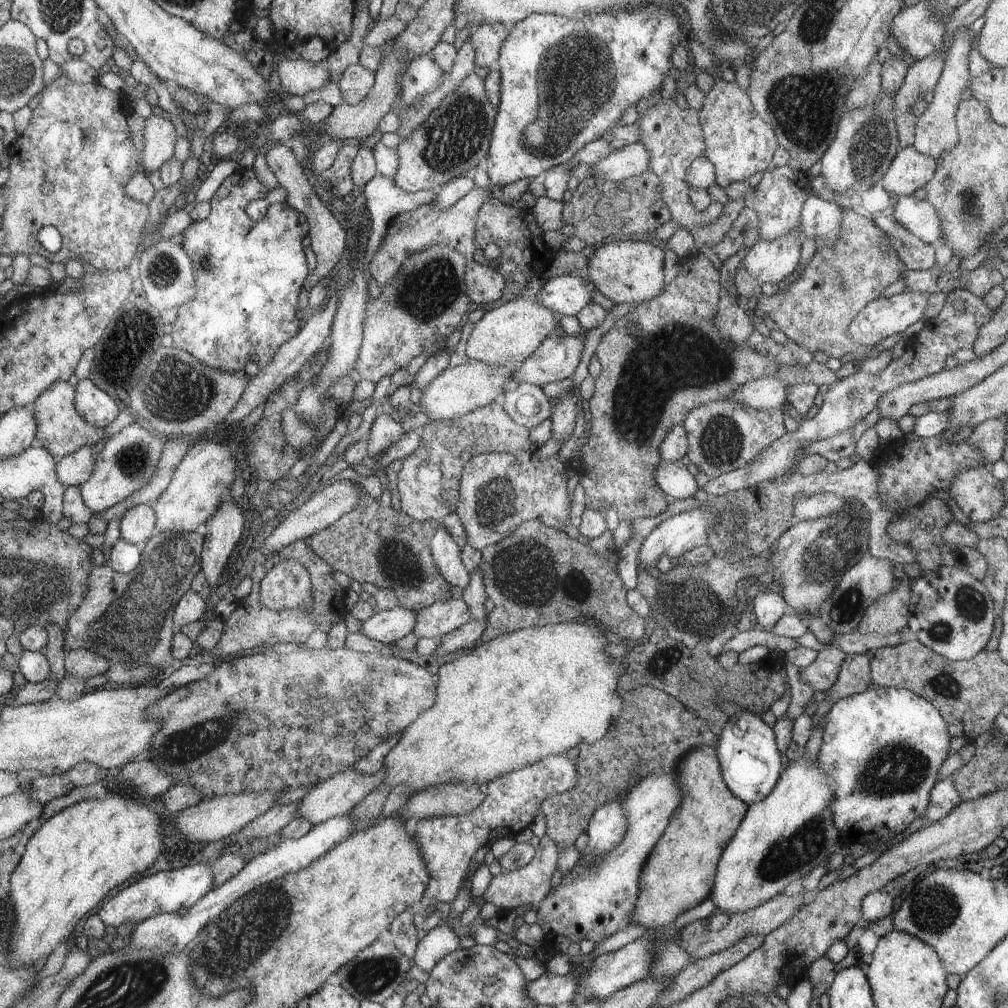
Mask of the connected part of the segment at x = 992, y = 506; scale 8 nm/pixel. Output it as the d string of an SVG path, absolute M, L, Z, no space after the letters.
M982 465L981 467L958 472L954 476L949 490L950 494L952 494L952 499L956 501L960 510L968 519L973 522L986 522L986 520L1001 516L1000 512L1002 512L1004 504L1007 504L1006 500L1004 500L1004 494L1002 494L1002 484L1002 481L994 478L990 467Z

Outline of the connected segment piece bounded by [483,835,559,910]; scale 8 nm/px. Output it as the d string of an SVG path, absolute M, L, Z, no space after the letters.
M545 835L535 849L535 856L532 862L523 868L506 871L506 874L494 876L488 890L484 892L483 897L489 903L492 903L498 910L514 910L522 904L536 904L546 899L546 894L552 888L552 874L556 872L556 858L558 858L558 848L554 840Z

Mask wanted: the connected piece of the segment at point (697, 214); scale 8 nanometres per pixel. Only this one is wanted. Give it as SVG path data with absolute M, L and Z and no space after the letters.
M662 98L656 106L648 107L646 112L641 113L644 116L638 118L636 122L640 130L639 142L644 144L650 152L649 170L660 180L662 198L671 214L671 219L682 224L687 231L696 226L707 226L716 222L718 216L722 214L722 204L713 202L707 210L700 212L688 198L688 192L691 191L686 184L686 175L691 169L692 162L695 162L696 158L705 156L707 149L703 126L699 121L699 112L694 108L682 110L674 98L668 100Z

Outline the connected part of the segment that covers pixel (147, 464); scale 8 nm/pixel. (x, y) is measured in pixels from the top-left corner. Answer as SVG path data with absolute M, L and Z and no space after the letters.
M141 421L126 426L108 438L102 452L94 462L94 472L79 488L84 504L94 513L108 510L128 498L134 490L144 487L156 473L162 457L165 439L150 431Z

